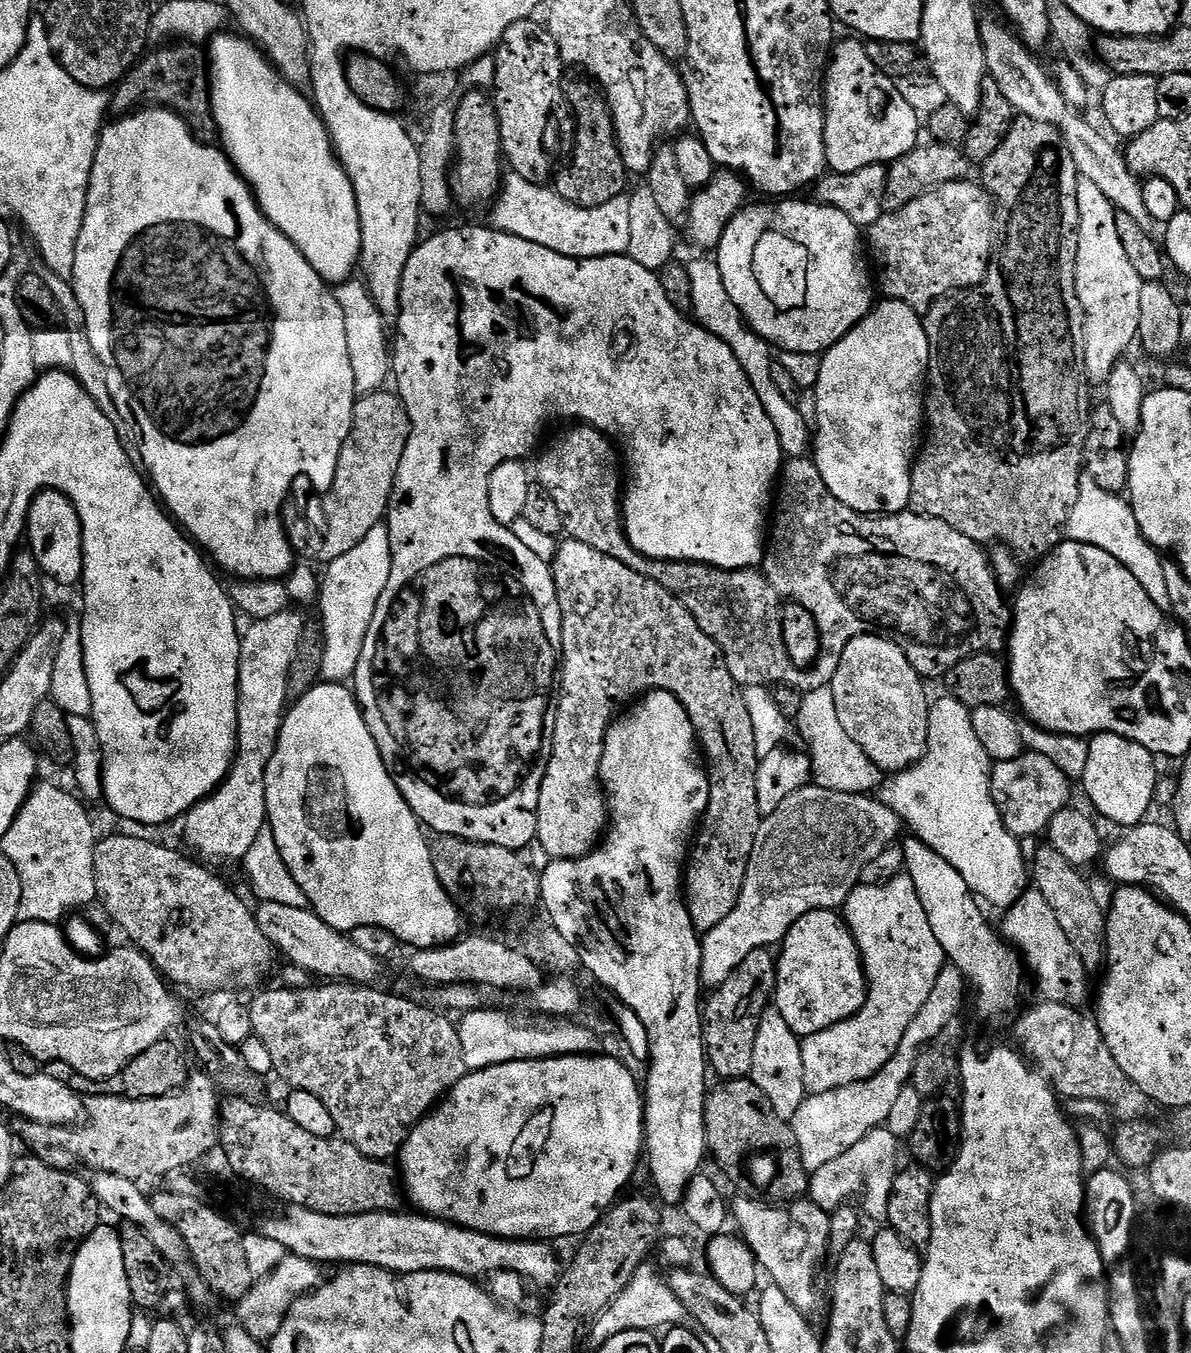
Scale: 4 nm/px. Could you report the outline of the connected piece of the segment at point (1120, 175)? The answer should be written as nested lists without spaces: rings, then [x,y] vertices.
[[[981,19],[982,54],[986,58],[984,71],[1002,89],[1002,94],[1010,101],[1013,113],[1034,118],[1036,122],[1046,122],[1054,126],[1062,134],[1066,146],[1070,150],[1070,158],[1074,158],[1077,173],[1083,179],[1094,182],[1106,198],[1119,212],[1130,214],[1137,222],[1147,225],[1149,217],[1143,198],[1141,177],[1131,172],[1123,151],[1120,152],[1087,120],[1083,111],[1074,110],[1066,102],[1059,84],[1038,61],[1035,60],[1033,49],[1029,48],[1019,35],[1007,23],[999,24],[996,20]]]

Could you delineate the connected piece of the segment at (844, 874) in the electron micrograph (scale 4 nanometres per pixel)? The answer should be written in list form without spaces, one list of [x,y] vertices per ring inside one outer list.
[[[814,782],[809,783],[808,787],[802,790],[794,790],[794,794],[790,794],[790,798],[786,798],[786,802],[782,802],[782,806],[778,806],[778,810],[774,810],[774,814],[761,819],[758,826],[758,838],[754,838],[754,850],[750,854],[750,862],[746,866],[746,878],[742,882],[742,894],[734,906],[734,910],[730,910],[730,914],[726,914],[726,919],[718,922],[718,926],[714,926],[714,930],[703,933],[700,945],[699,983],[705,989],[708,987],[708,990],[719,988],[722,982],[726,982],[726,978],[730,978],[730,974],[739,966],[742,958],[746,958],[746,954],[759,948],[771,949],[773,946],[779,945],[783,941],[784,935],[790,930],[790,926],[794,926],[794,922],[798,922],[798,918],[802,918],[802,914],[810,914],[814,910],[822,910],[823,908],[843,909],[849,894],[861,883],[866,866],[870,862],[874,862],[878,858],[878,854],[882,854],[886,849],[893,847],[901,839],[900,832],[902,833],[900,816],[894,814],[894,810],[890,810],[890,806],[882,806],[882,802],[876,799],[875,795],[842,794],[842,790],[826,790],[819,788]]]

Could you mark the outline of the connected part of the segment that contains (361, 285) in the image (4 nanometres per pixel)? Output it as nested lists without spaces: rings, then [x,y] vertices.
[[[349,278],[337,285],[334,291],[336,293],[336,301],[338,306],[342,306],[342,318],[346,318],[346,346],[350,350],[350,367],[354,369],[354,386],[357,393],[367,394],[370,392],[381,391],[385,387],[384,384],[389,383],[390,373],[392,370],[392,353],[390,351],[390,332],[384,329],[386,317],[380,312],[371,294],[368,293],[368,286],[360,278]]]

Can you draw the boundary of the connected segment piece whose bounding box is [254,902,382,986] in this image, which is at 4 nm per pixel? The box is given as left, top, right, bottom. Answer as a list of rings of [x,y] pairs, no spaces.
[[[260,902],[255,905],[258,930],[272,943],[273,949],[288,959],[293,968],[301,968],[316,978],[334,982],[353,982],[361,986],[372,986],[380,976],[382,962],[364,953],[352,941],[351,935],[334,930],[318,918],[311,908],[282,906],[278,902]]]

